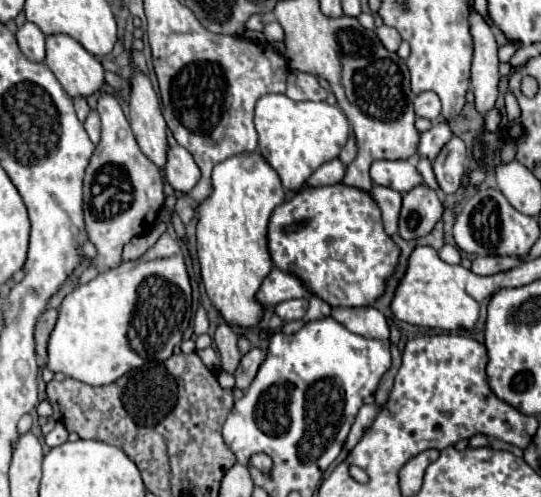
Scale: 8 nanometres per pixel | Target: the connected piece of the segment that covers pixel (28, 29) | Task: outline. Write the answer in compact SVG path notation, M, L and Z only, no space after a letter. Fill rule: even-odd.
M26 21L22 27L18 27L16 39L18 39L20 51L30 61L44 61L44 55L46 55L46 35L34 23Z

